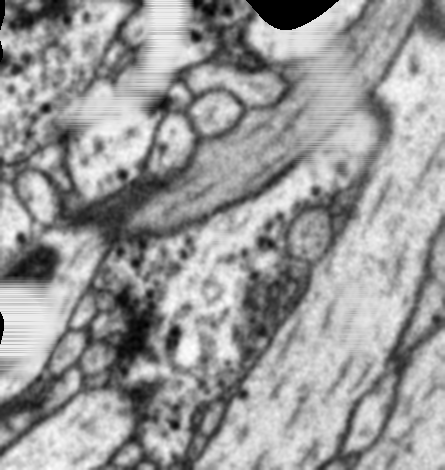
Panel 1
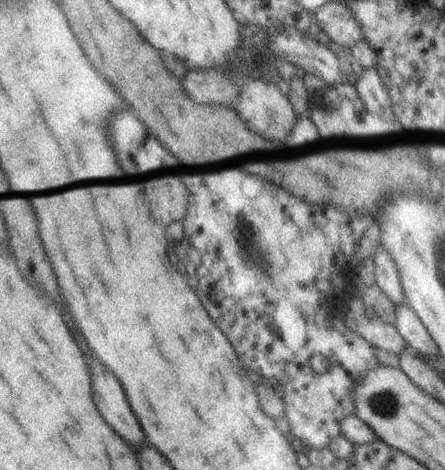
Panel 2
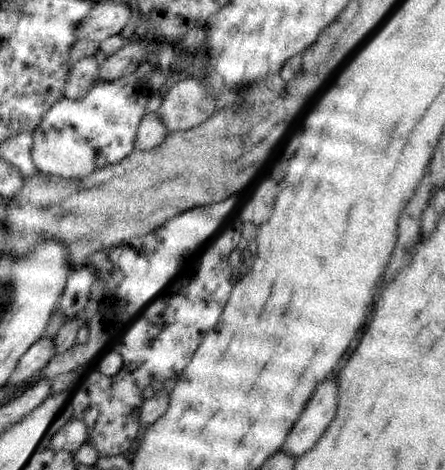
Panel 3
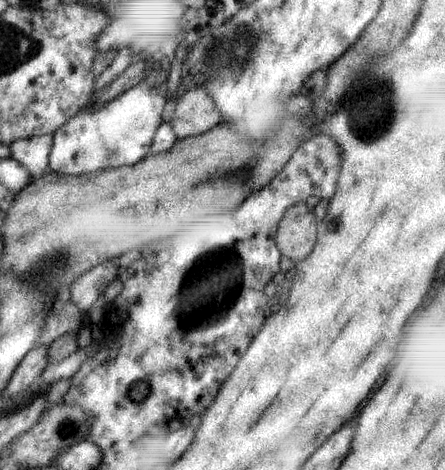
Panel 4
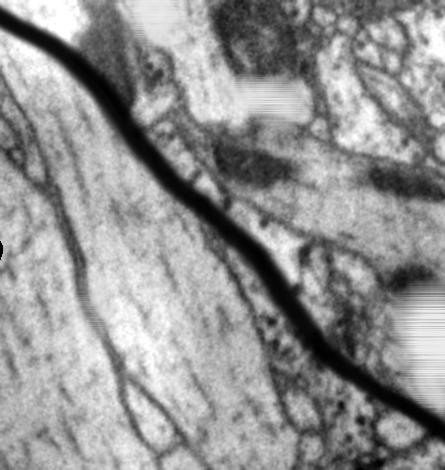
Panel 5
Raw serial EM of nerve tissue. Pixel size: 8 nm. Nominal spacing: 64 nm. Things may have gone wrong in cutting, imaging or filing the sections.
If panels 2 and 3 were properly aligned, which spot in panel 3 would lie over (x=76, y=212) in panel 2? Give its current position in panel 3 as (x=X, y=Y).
(x=352, y=215)

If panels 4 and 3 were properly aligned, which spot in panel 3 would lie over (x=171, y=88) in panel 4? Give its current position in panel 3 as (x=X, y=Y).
(x=150, y=81)

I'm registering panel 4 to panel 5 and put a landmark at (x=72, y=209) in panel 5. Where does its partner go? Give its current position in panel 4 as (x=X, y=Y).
(x=421, y=280)

